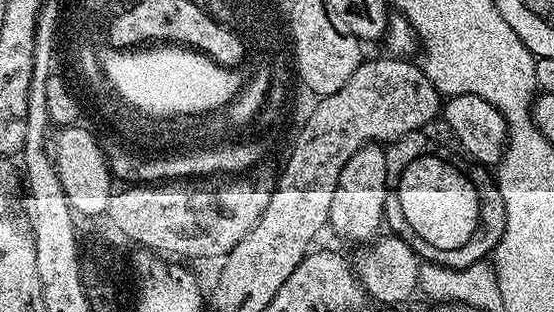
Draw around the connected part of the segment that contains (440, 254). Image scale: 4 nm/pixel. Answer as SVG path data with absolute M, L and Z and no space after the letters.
M467 161L462 164L462 170L467 174L468 179L473 183L474 190L477 191L478 199L478 225L461 247L455 248L453 251L443 251L441 248L435 248L432 244L425 243L425 239L421 239L417 235L417 231L409 224L409 219L405 216L405 211L401 208L400 197L395 198L395 213L399 213L399 217L403 217L403 225L407 225L407 233L411 233L411 237L405 237L402 241L410 245L410 249L418 254L418 256L429 263L441 264L445 267L461 270L467 268L473 263L486 260L501 241L501 236L505 233L506 220L508 218L505 212L504 196L501 195L498 180L494 174L484 165L478 162Z

